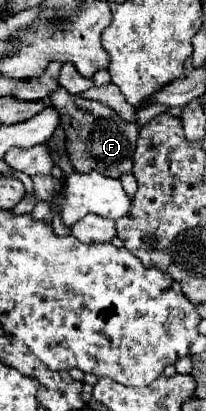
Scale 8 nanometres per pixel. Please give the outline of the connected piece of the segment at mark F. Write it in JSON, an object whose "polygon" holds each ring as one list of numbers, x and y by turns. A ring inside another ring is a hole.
{"polygon":[[58,86,48,98,50,104,58,108,62,124,72,124,72,126,64,126,68,138,66,148,78,172,98,170,104,176,112,176,112,178,120,178,120,174,130,172,136,138,140,132,140,128,134,122,122,120,110,106,102,106,100,102,68,94,68,90,64,90,62,86]]}

